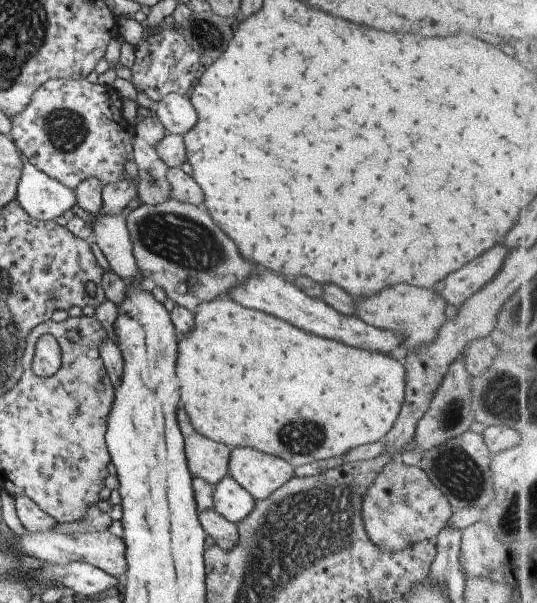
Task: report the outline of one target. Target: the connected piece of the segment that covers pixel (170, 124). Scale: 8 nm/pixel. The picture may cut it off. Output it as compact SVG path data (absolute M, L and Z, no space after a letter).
M169 93L154 105L156 119L167 134L184 135L197 122L197 113L188 95Z

